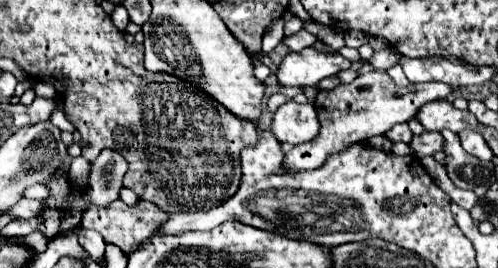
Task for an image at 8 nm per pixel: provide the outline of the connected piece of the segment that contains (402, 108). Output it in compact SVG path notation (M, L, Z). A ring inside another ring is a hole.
M367 71L349 85L341 85L333 91L319 91L315 99L315 109L321 121L321 131L313 141L301 143L285 153L283 171L299 173L319 169L323 167L323 163L327 163L331 155L345 151L347 147L367 141L375 135L385 135L393 125L413 119L415 111L419 111L423 103L447 99L447 95L451 95L453 91L455 89L445 83L419 83L409 87L397 87L385 71Z

